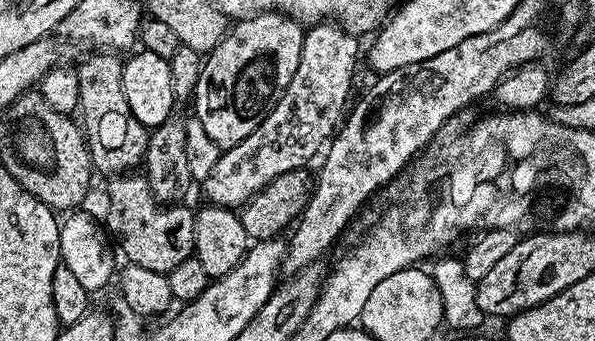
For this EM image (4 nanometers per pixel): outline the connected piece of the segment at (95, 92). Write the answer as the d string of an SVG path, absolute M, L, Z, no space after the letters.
M93 51L82 65L76 66L79 75L80 103L78 105L83 132L92 155L94 170L101 176L114 177L126 174L135 165L140 166L144 160L148 128L139 123L127 104L123 92L123 61L113 51Z

